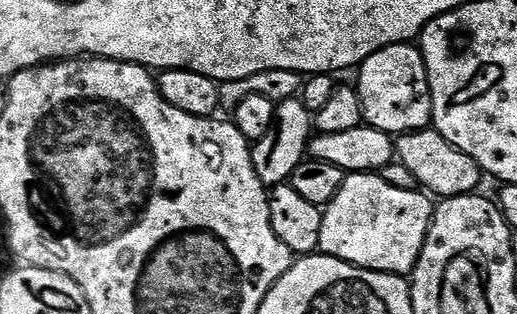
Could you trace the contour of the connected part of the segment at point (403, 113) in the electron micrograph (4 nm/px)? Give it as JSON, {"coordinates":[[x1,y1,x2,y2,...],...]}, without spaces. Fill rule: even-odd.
{"coordinates":[[410,42,388,46,384,50,372,54,357,69,356,75,358,75,358,81,356,81,358,97,362,103,362,118,369,127,391,134,421,132,431,127,434,111,432,110,428,74,421,47]]}

